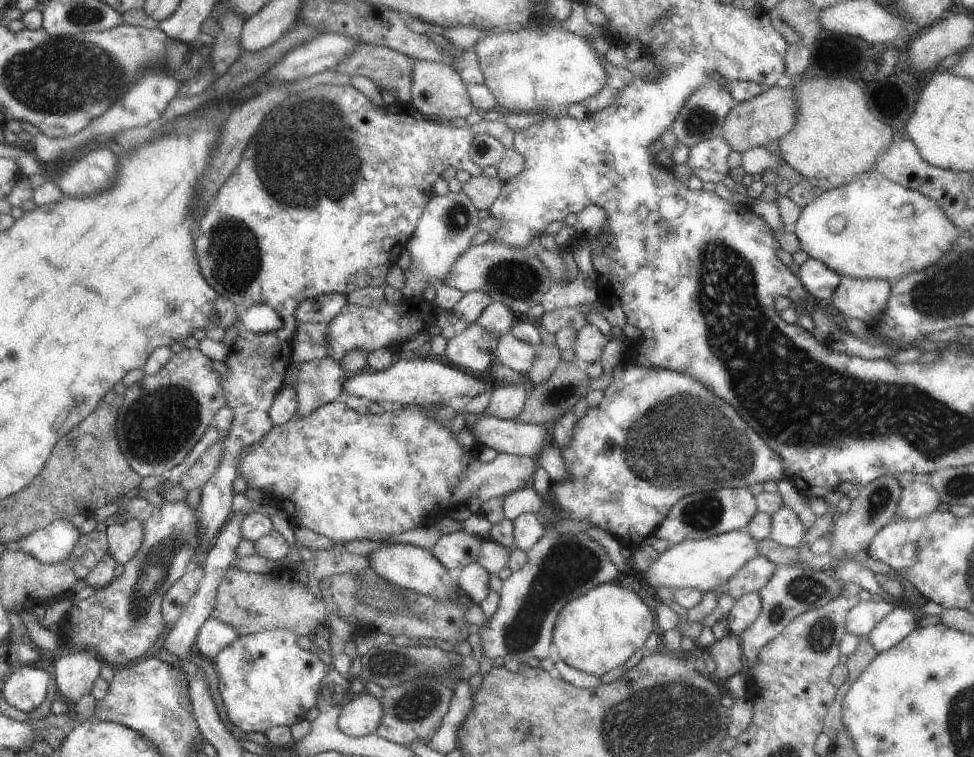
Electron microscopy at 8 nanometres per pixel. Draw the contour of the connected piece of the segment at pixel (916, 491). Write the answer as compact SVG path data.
M917 477L910 484L901 487L901 495L896 512L903 519L917 519L938 508L941 503L939 494L923 477Z

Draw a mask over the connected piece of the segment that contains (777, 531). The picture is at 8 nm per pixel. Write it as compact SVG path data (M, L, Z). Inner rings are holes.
M782 505L772 514L769 538L787 547L796 547L801 542L807 528L801 523L798 515L786 505Z

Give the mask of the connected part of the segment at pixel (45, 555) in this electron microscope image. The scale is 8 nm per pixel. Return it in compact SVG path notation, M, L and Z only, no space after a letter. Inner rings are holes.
M58 519L17 542L22 551L38 562L54 564L69 558L82 535L68 519Z

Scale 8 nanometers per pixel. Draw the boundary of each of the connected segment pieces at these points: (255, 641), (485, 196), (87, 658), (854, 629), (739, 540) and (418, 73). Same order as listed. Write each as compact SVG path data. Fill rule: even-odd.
M288 629L238 635L212 659L224 708L240 730L264 734L272 727L291 727L316 706L322 679L332 665L319 653L298 646L298 637Z
M472 175L461 184L461 191L474 203L478 210L488 210L500 194L503 181L498 177Z
M78 649L62 656L54 664L54 682L58 695L62 695L70 704L78 702L83 696L91 692L94 682L100 677L102 660L88 649Z
M883 598L879 602L861 600L845 614L845 632L859 637L867 635L880 619L890 614L896 607L887 598Z
M734 529L707 539L685 540L671 545L656 558L648 570L643 572L650 586L662 588L684 588L712 591L731 579L749 560L759 556L758 540L743 529Z
M413 59L411 68L411 99L410 104L429 118L440 117L450 119L458 116L466 118L474 111L473 104L467 93L467 85L460 75L446 63Z

